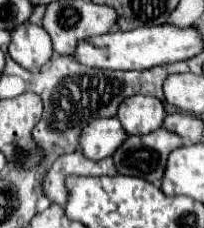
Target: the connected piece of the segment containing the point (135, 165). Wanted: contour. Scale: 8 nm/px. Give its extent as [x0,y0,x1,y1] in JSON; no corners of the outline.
[113,127,183,183]

